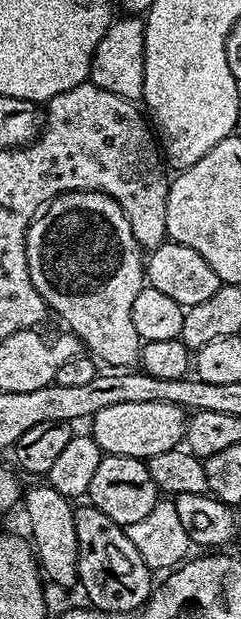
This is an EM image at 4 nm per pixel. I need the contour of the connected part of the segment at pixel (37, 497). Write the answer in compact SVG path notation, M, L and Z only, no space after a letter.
M41 482L38 488L30 492L28 489L23 496L23 509L29 515L28 535L35 545L38 565L48 583L58 584L61 588L69 588L72 584L74 587L78 583L79 546L75 534L75 508L69 504L72 504L70 497L59 494L59 490L52 488L48 482Z

